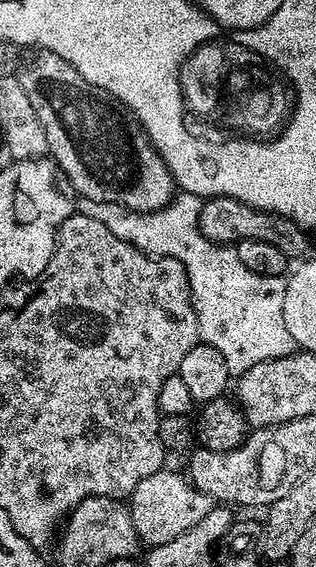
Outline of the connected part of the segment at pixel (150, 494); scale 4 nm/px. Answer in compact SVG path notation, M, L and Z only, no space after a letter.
M160 470L157 474L149 474L149 478L141 478L129 497L133 526L140 541L147 546L168 544L173 538L181 538L185 530L193 530L193 526L197 526L213 507L211 497L197 490L182 471L167 471Z

